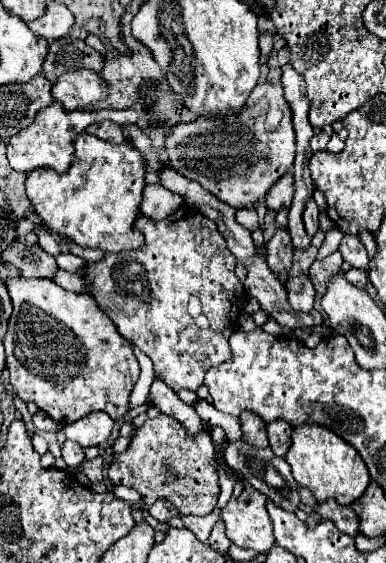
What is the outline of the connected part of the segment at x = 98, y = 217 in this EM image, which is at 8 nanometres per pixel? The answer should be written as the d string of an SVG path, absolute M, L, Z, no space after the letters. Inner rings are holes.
M80 133L74 141L74 147L76 147L76 161L66 173L58 175L52 169L36 169L28 175L26 195L34 205L34 213L52 233L66 237L80 247L92 247L110 253L140 249L144 245L144 235L140 235L140 231L134 229L134 223L140 213L140 199L146 183L144 181L146 161L142 153L128 139L116 145L90 133Z

